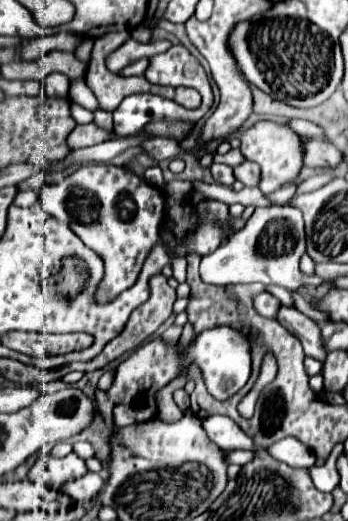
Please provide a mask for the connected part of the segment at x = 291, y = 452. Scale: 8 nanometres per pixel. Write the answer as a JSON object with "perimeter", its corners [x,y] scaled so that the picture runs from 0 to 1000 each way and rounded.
{"perimeter":[[[813,841],[807,848],[790,848],[784,856],[773,856],[767,868],[784,879],[796,879],[830,894],[848,894],[848,898],[894,898],[899,883],[905,883],[899,868],[848,841]]]}

